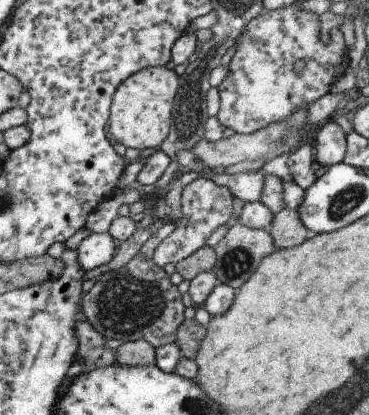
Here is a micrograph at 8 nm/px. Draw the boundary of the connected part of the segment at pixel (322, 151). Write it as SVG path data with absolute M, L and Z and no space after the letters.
M329 120L321 128L317 128L315 139L315 164L321 166L333 166L341 163L346 149L346 138L341 127Z

